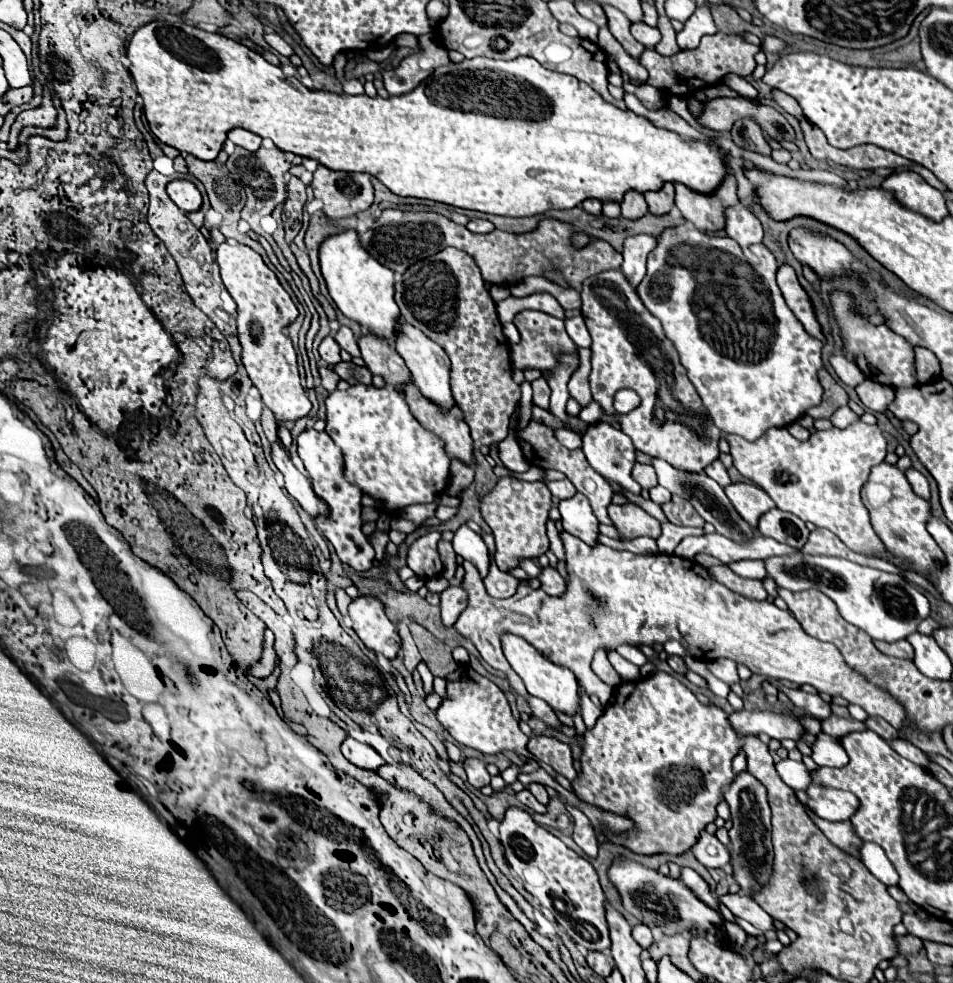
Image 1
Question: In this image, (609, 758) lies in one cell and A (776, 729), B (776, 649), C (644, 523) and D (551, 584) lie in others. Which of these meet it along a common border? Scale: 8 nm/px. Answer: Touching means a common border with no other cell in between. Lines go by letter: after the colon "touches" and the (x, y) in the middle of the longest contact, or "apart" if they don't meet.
A: touches (732, 728)
B: touches (612, 698)
C: apart
D: apart

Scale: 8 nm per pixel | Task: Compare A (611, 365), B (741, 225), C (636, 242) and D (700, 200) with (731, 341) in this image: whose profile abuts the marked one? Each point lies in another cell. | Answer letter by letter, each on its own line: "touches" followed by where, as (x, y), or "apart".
A: touches (680, 361)
B: touches (738, 243)
C: touches (646, 263)
D: touches (705, 231)

